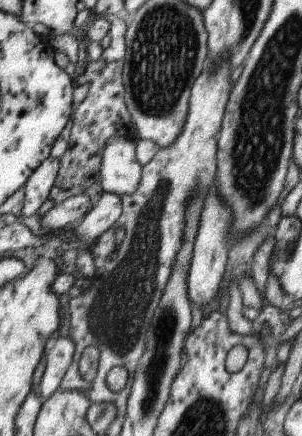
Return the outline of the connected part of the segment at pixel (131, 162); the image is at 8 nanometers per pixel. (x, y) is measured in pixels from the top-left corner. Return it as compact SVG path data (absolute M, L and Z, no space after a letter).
M127 138L107 140L101 152L99 182L105 192L128 195L141 180L141 166L135 158L135 142Z

